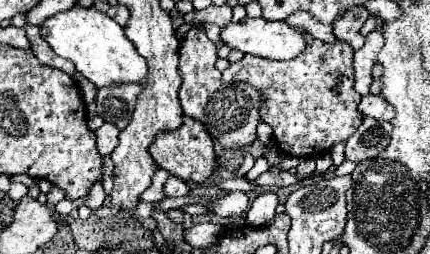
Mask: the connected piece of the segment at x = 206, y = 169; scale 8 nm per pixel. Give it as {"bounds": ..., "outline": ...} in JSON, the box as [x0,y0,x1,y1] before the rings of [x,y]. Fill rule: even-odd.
{"bounds":[150,117,220,183],"outline":[[[184,117],[184,123],[180,129],[172,133],[160,133],[150,147],[150,153],[162,169],[166,169],[170,175],[180,177],[182,181],[204,183],[220,169],[220,161],[216,157],[212,137],[208,137],[208,131],[204,129],[204,125],[200,125],[200,121],[192,117]]]}

